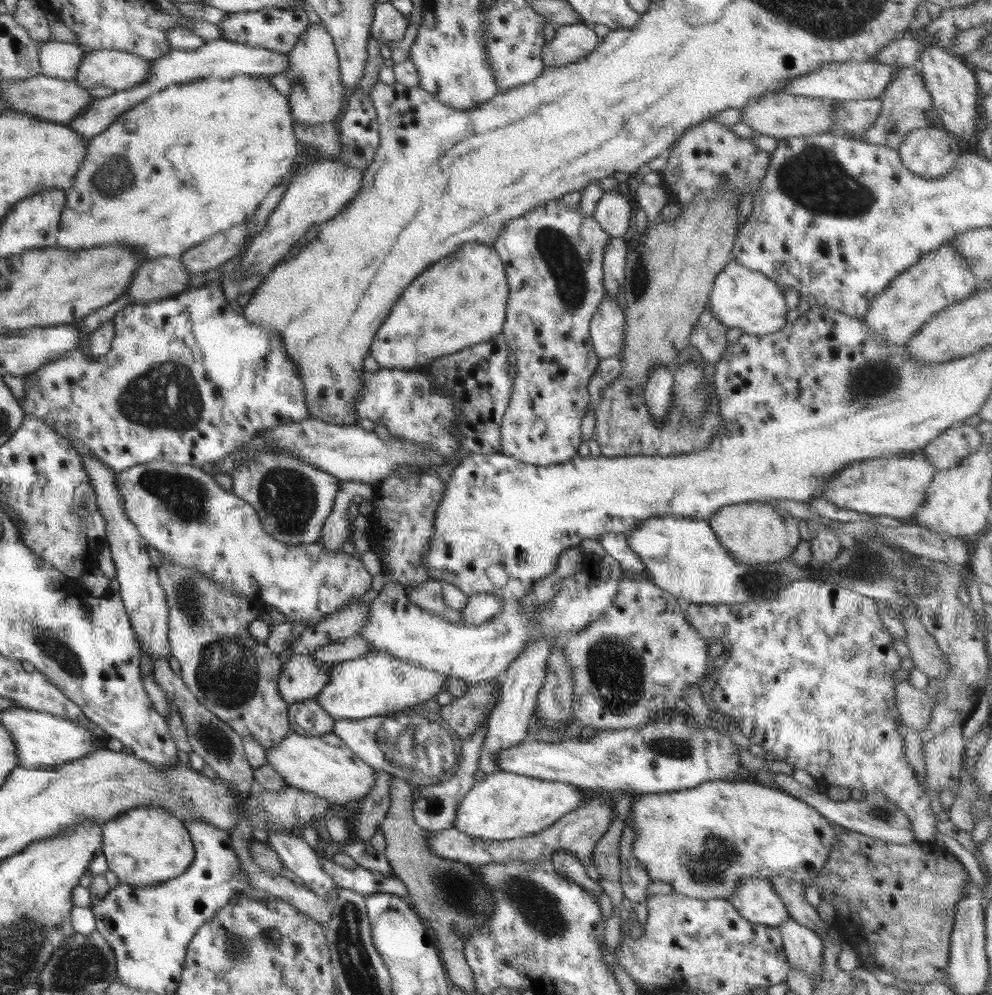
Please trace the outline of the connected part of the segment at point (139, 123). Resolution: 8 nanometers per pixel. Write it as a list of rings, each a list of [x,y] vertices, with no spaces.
[[[234,75],[226,79],[210,76],[206,79],[196,79],[191,83],[174,83],[160,89],[156,94],[123,112],[104,132],[89,140],[87,159],[79,166],[78,173],[66,192],[67,202],[62,212],[62,224],[59,226],[58,246],[68,249],[90,249],[96,246],[123,244],[133,248],[135,252],[141,252],[148,261],[153,261],[157,257],[180,256],[189,248],[208,240],[213,234],[250,218],[266,194],[290,177],[297,167],[294,160],[300,151],[300,142],[295,137],[293,122],[294,116],[291,114],[287,96],[270,85],[266,76]]]

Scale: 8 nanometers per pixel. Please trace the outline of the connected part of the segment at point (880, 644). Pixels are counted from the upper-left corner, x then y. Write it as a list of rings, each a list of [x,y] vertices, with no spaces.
[[[802,579],[797,580],[794,582],[789,582],[788,584],[785,584],[784,586],[781,586],[781,590],[777,593],[774,593],[773,595],[770,595],[768,598],[763,598],[761,601],[750,601],[750,602],[741,602],[741,603],[718,603],[718,604],[707,604],[707,605],[701,605],[696,603],[689,603],[685,604],[685,607],[683,609],[685,612],[685,619],[686,622],[690,626],[693,626],[693,628],[696,630],[696,633],[704,639],[706,642],[712,642],[717,641],[720,642],[723,645],[724,651],[723,651],[723,657],[720,660],[720,665],[718,669],[720,669],[720,674],[718,674],[718,678],[716,678],[716,682],[714,684],[713,689],[711,689],[708,692],[707,700],[709,703],[713,706],[716,706],[718,708],[719,712],[723,713],[726,716],[729,716],[729,718],[732,718],[732,726],[735,727],[735,730],[742,732],[748,740],[750,740],[751,744],[758,744],[758,746],[761,746],[765,751],[768,752],[769,755],[771,755],[773,758],[780,759],[781,761],[786,761],[787,763],[790,763],[793,768],[800,768],[800,770],[806,770],[808,774],[812,775],[814,778],[820,781],[820,783],[823,786],[829,786],[829,785],[836,785],[836,786],[845,786],[849,789],[858,788],[858,790],[861,790],[863,794],[868,794],[874,791],[880,791],[883,792],[886,795],[886,798],[891,802],[894,803],[897,807],[900,807],[904,812],[905,815],[908,817],[908,820],[911,822],[913,831],[914,831],[914,838],[917,842],[920,842],[922,844],[927,843],[934,843],[934,839],[936,838],[936,813],[931,809],[931,800],[932,797],[930,797],[930,794],[927,795],[924,792],[924,789],[918,784],[918,781],[915,777],[915,771],[913,770],[913,766],[908,762],[907,759],[907,752],[905,750],[904,741],[902,738],[902,735],[897,731],[897,726],[902,723],[901,717],[899,716],[899,712],[896,710],[895,702],[893,699],[894,696],[894,686],[896,686],[896,683],[894,682],[894,677],[892,677],[892,673],[895,670],[898,670],[901,668],[900,666],[900,656],[896,651],[893,649],[893,643],[894,638],[892,635],[890,635],[890,632],[888,632],[887,626],[880,620],[880,617],[877,613],[877,603],[874,602],[873,598],[864,596],[863,594],[854,592],[853,590],[848,590],[847,588],[838,586],[834,583],[827,583],[827,582],[820,582],[818,580],[814,579]]]

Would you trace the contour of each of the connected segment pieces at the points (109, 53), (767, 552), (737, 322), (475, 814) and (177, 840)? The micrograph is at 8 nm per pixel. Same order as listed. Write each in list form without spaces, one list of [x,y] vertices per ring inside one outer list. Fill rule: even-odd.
[[[100,49],[84,53],[73,80],[90,90],[97,86],[115,91],[131,89],[147,79],[152,60],[116,49]]]
[[[767,502],[723,506],[707,521],[717,541],[727,550],[727,553],[737,562],[744,564],[778,562],[791,556],[801,541],[797,519],[789,512],[774,508]]]
[[[731,260],[715,278],[709,296],[709,306],[724,326],[741,328],[746,334],[765,335],[779,331],[786,322],[789,309],[784,302],[783,290],[767,276],[757,270],[750,270]]]
[[[498,771],[474,783],[456,809],[453,826],[470,837],[490,842],[534,835],[583,805],[585,795],[576,787],[569,782]]]
[[[137,806],[108,821],[102,830],[101,853],[119,883],[157,886],[184,874],[194,861],[194,846],[184,822],[162,806]]]

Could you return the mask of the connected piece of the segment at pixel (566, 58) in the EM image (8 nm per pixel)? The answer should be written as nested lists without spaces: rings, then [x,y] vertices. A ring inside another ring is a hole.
[[[574,23],[556,27],[552,40],[543,46],[542,62],[545,68],[572,64],[592,53],[599,44],[592,26]]]

